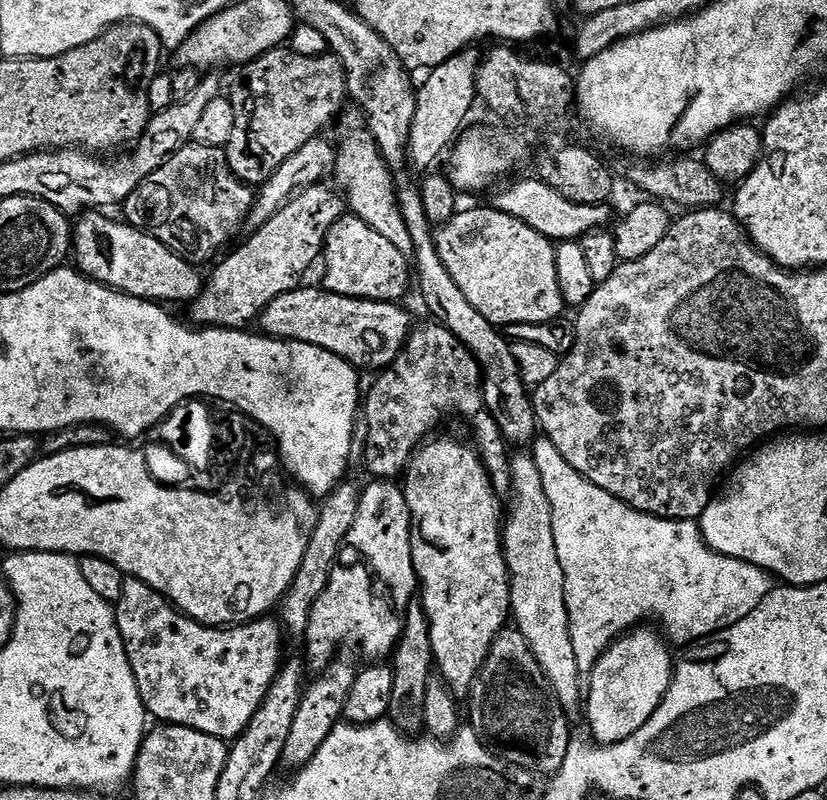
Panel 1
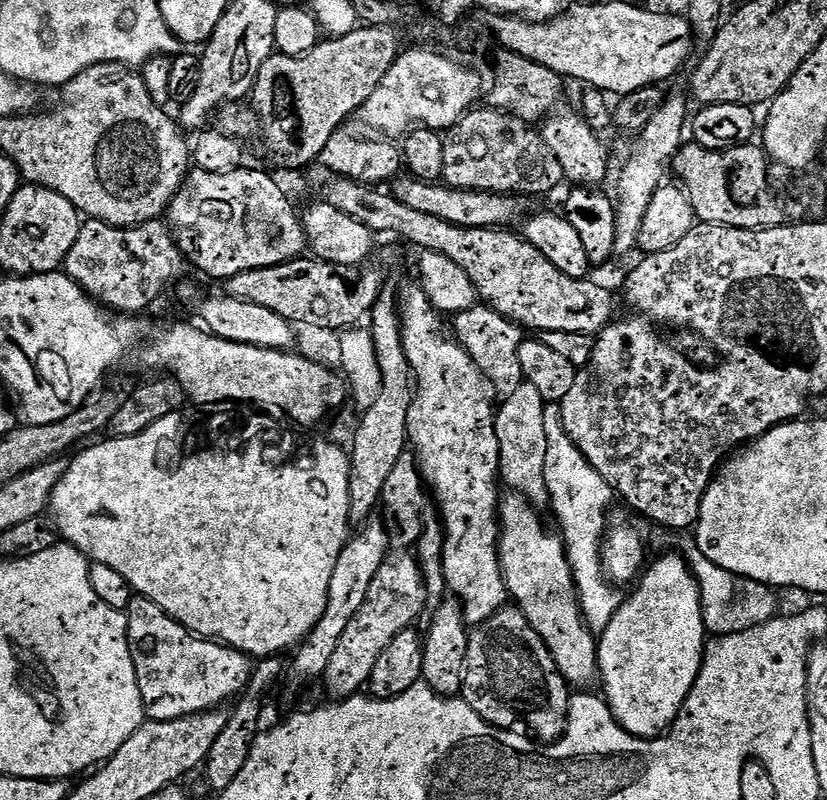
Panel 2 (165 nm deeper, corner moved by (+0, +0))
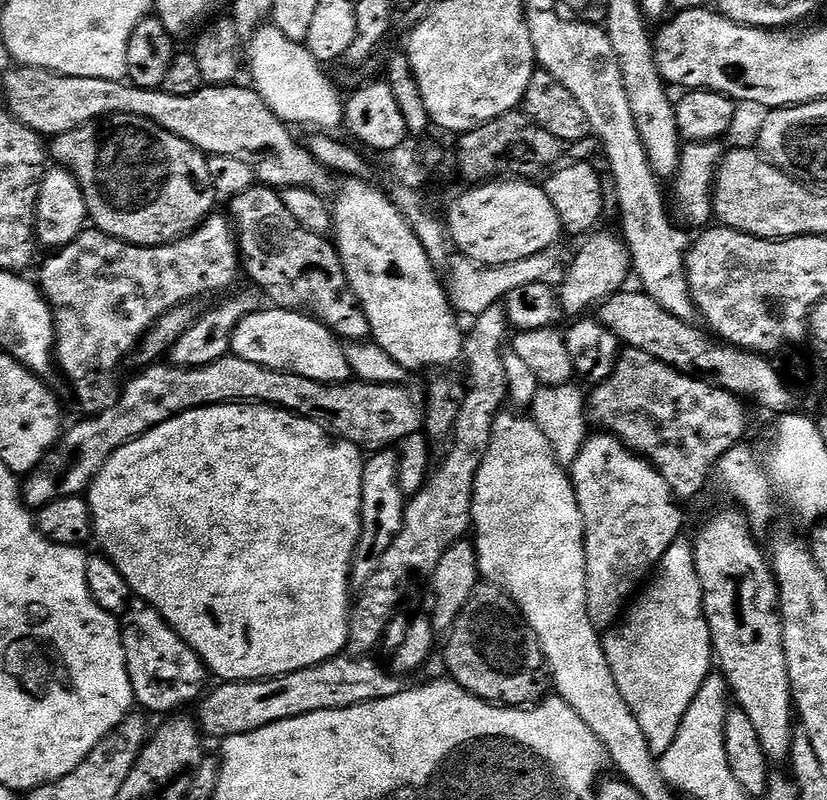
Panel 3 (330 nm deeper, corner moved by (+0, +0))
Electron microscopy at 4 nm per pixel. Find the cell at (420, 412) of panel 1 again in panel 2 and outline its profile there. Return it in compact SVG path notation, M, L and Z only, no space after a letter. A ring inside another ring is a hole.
M487 306L464 309L455 313L451 320L450 328L455 339L472 355L472 361L484 371L493 389L504 396L514 394L514 390L518 390L518 386L525 383L522 362L518 362L518 350L526 339L525 329Z

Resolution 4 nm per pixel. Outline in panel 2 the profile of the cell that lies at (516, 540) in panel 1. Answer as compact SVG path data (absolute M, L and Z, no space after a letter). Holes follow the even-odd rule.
M527 382L520 384L514 394L504 396L502 402L504 405L496 408L496 433L503 483L526 497L533 508L547 509L550 501L546 490L546 402L537 388Z

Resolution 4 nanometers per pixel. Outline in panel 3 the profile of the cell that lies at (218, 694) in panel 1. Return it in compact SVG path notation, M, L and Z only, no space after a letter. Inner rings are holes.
M133 606L129 608L122 617L122 631L124 634L124 653L126 654L126 666L128 667L130 682L132 683L132 695L134 697L135 703L139 705L139 707L141 704L141 706L145 708L145 710L143 709L145 713L168 712L164 714L172 714L175 713L177 710L183 709L180 708L183 706L183 704L188 704L191 702L191 700L196 699L196 701L199 701L201 697L205 695L206 687L204 688L204 676L206 677L206 669L204 667L203 660L201 660L200 655L195 652L191 648L191 646L188 645L187 642L185 642L182 637L180 637L180 635L178 635L176 631L172 629L172 627L170 627L170 625L168 625L168 623L166 623L166 621L164 621L164 617L161 616L155 608L149 608L147 606Z

